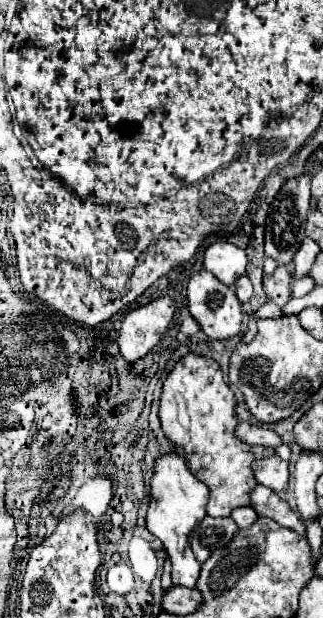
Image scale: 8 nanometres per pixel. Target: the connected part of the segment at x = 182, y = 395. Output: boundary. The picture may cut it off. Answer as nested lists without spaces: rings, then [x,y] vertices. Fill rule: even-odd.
[[[187,354],[173,366],[163,382],[159,420],[165,436],[183,450],[189,472],[209,488],[207,516],[229,516],[233,508],[251,504],[249,492],[257,486],[251,462],[275,452],[273,448],[251,446],[235,438],[235,396],[215,360]]]

